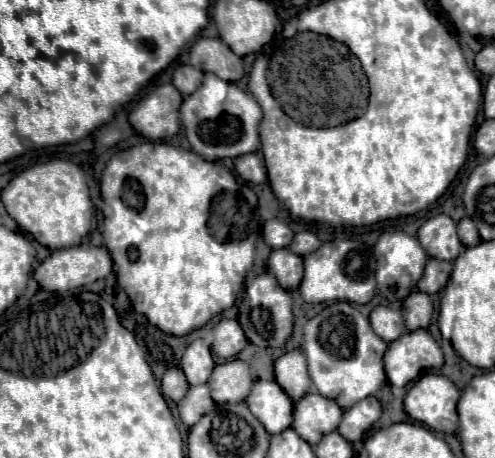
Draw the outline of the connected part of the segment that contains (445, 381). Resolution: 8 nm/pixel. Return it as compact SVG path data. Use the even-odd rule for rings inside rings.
M426 373L406 393L404 409L412 419L416 419L418 423L426 425L432 431L456 433L458 431L458 413L456 413L458 399L460 399L460 389L448 377L438 373Z

